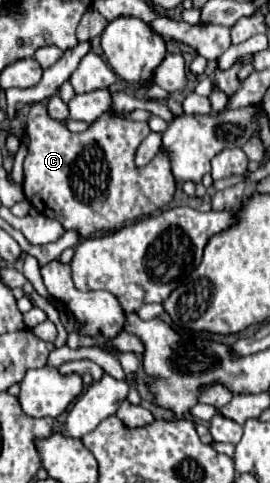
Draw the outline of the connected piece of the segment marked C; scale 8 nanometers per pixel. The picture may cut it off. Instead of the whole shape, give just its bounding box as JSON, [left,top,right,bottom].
[23,102,177,240]

